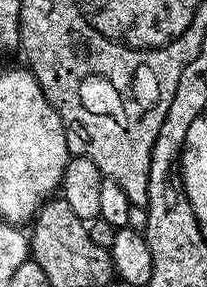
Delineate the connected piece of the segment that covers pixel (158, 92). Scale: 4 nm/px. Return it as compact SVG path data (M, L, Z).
M65 28L65 50L67 52L24 52L23 60L39 82L47 102L59 114L65 127L65 137L70 153L86 156L99 166L102 177L119 182L123 194L135 206L148 209L149 179L151 178L151 150L155 138L159 138L159 126L167 118L171 98L179 80L173 84L161 84L161 80L145 78L141 86L159 86L153 92L135 92L135 76L131 74L89 74L91 56L83 52L95 52L85 32Z

